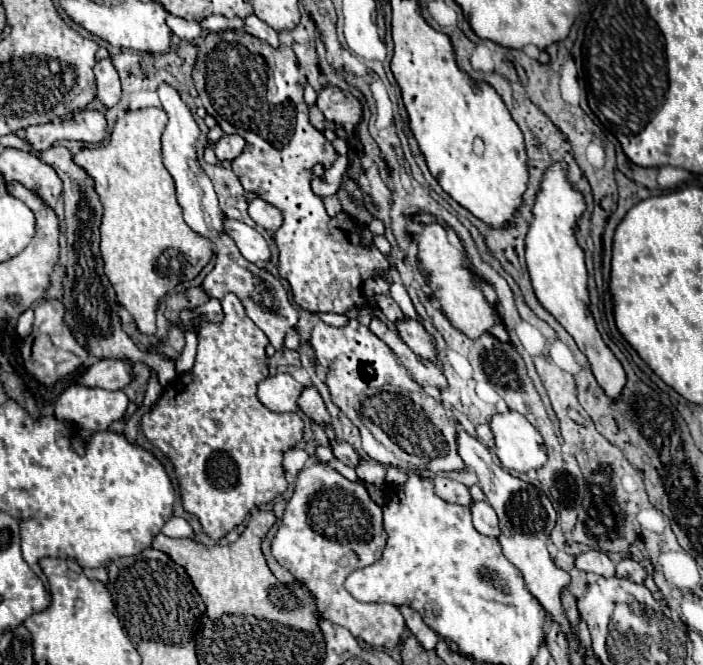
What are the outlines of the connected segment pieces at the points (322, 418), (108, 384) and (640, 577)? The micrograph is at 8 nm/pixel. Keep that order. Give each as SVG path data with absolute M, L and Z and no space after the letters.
M311 385L305 387L301 391L301 397L297 399L297 405L315 423L319 423L319 425L327 425L329 423L329 413L327 413L327 409L323 405L323 399L321 399L321 395L319 395L319 391L315 387L311 387Z
M111 359L95 361L91 367L85 369L85 373L79 379L81 385L93 385L109 391L123 389L129 381L131 381L129 361L111 361Z
M623 557L615 567L615 577L625 577L625 579L629 579L633 583L643 583L647 573L637 561L633 561L631 557Z

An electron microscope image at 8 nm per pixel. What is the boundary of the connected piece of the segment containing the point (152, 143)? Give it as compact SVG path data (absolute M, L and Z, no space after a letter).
M137 109L123 113L109 137L109 143L103 147L85 147L77 155L73 155L73 161L89 173L89 177L95 183L97 195L101 197L103 205L103 217L101 217L101 257L103 257L103 269L109 277L119 305L123 305L137 329L145 335L155 335L155 313L159 299L171 291L175 285L189 281L199 275L199 271L211 261L211 243L197 233L193 233L181 215L181 207L175 197L175 185L173 177L163 165L161 155L161 135L167 125L167 115L163 109Z

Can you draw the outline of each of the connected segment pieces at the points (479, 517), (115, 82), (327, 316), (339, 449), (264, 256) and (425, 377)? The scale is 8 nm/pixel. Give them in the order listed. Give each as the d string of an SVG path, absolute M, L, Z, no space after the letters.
M473 501L471 503L471 513L473 513L473 525L479 533L493 535L493 537L499 535L497 515L487 501Z
M103 59L93 67L95 83L97 83L97 99L103 107L113 107L121 95L121 83L111 59Z
M315 313L315 317L319 317L321 321L325 321L329 325L335 325L335 327L341 327L347 323L347 317L339 315L339 313Z
M335 439L335 441L331 441L331 449L333 450L333 455L339 461L343 461L345 465L349 465L349 467L357 465L357 453L349 443L345 443L341 439Z
M223 217L223 229L225 233L235 241L237 249L241 251L241 255L251 261L251 263L263 263L271 257L269 245L267 241L249 225L241 223L241 221L233 221Z
M373 317L371 319L371 331L389 345L389 349L397 355L399 363L409 371L411 379L417 381L417 383L429 383L433 387L447 387L447 381L441 373L441 369L431 363L431 361L425 361L423 357L417 357L417 353L413 353L403 341L401 337L391 331L379 317Z

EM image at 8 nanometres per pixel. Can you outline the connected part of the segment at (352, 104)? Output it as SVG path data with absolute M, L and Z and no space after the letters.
M325 87L317 95L317 107L323 111L327 121L333 121L337 127L347 129L349 133L361 119L361 103L339 87Z

